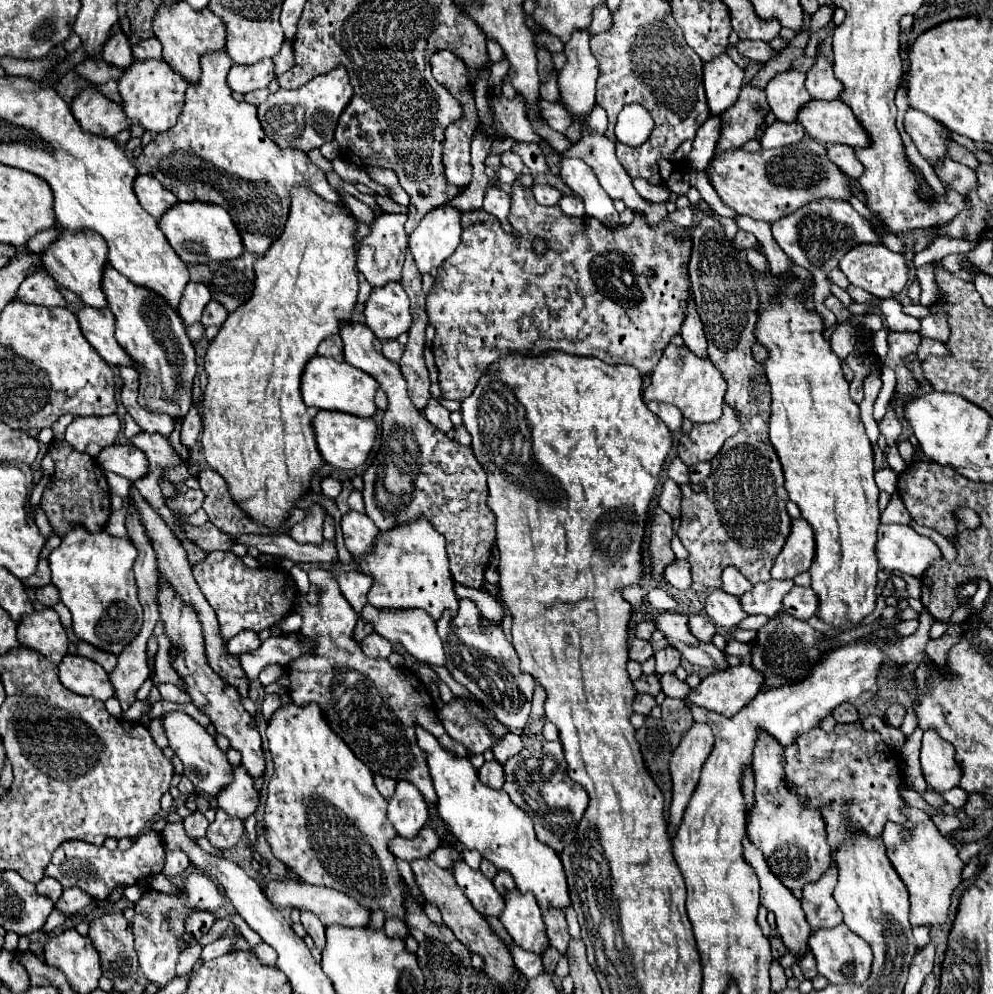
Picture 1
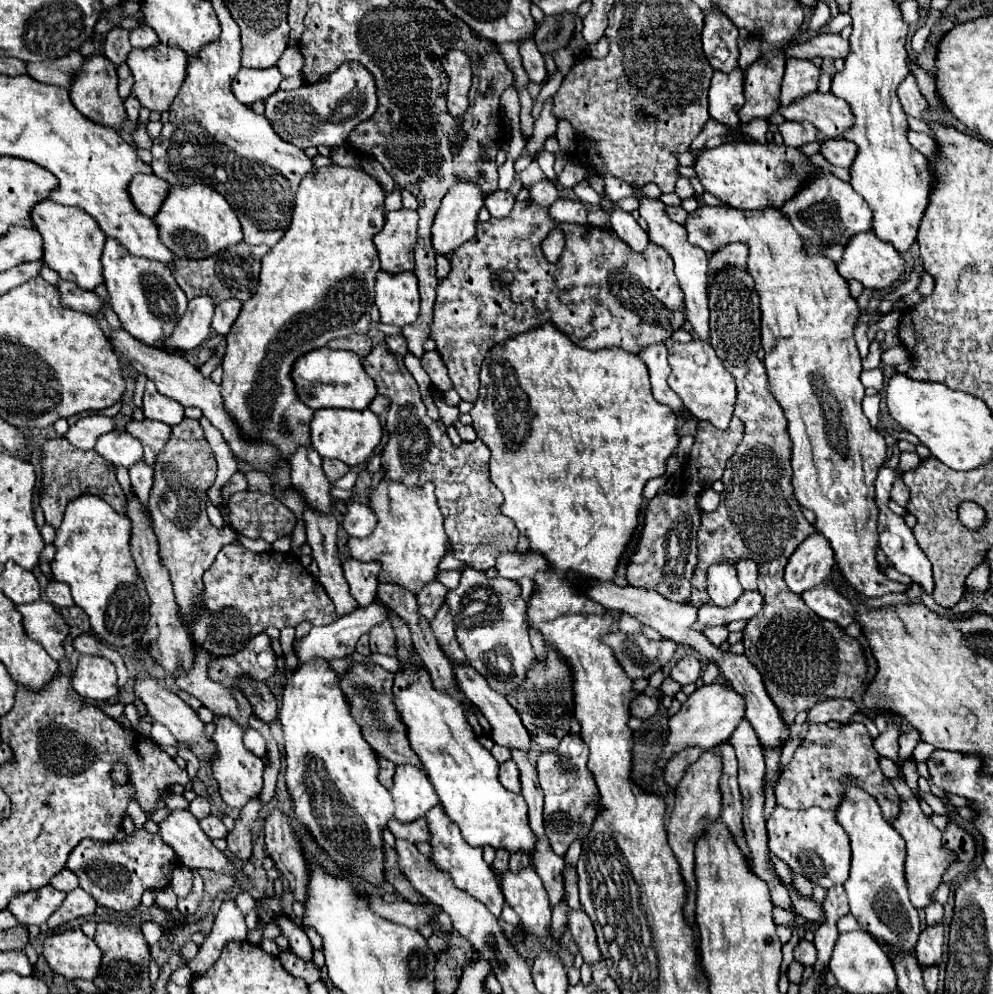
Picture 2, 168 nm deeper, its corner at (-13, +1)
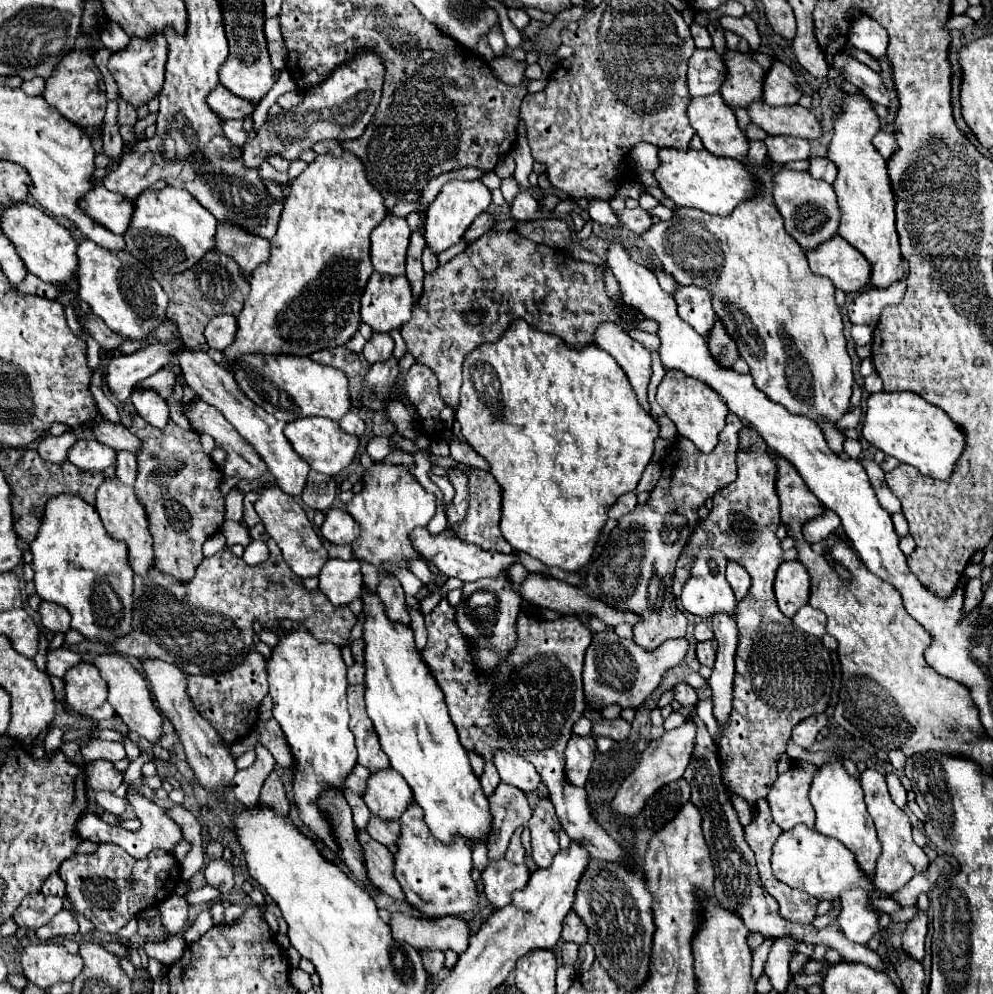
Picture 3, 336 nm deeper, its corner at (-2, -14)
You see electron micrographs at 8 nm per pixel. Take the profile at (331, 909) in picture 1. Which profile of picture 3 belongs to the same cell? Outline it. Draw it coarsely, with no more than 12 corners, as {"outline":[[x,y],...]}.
{"outline":[[391,915],[397,941],[461,955],[471,925],[461,917]]}

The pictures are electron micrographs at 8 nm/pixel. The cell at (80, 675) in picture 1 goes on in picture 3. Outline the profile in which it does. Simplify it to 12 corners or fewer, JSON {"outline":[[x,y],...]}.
{"outline":[[77,663],[63,681],[67,703],[97,721],[115,715],[95,665]]}

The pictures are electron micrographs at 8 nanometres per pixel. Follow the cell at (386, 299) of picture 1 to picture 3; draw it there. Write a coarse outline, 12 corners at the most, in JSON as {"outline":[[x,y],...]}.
{"outline":[[373,273],[361,321],[389,333],[409,321],[415,299],[405,275]]}

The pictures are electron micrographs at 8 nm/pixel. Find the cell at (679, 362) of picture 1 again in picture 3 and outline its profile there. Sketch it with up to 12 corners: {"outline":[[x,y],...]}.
{"outline":[[667,371],[657,403],[701,453],[727,405],[705,383]]}

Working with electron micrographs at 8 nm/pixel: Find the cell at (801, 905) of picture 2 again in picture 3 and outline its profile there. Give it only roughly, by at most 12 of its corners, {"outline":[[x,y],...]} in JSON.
{"outline":[[697,725],[683,779],[701,811],[715,897],[763,939],[795,935],[883,971],[835,925],[789,923],[765,891],[721,783],[715,743]]}

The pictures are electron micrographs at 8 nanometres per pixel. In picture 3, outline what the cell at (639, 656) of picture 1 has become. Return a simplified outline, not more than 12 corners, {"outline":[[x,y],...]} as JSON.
{"outline":[[609,627],[593,635],[589,709],[637,709],[689,649],[643,651]]}

